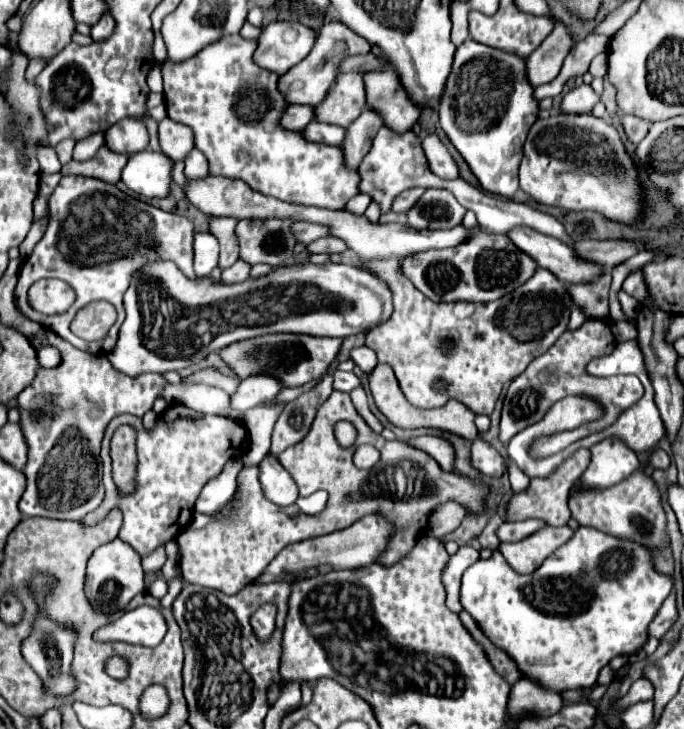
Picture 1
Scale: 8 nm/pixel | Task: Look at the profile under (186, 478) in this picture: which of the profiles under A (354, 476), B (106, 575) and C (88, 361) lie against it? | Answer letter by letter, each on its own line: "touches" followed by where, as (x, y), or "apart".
A: touches (182, 531)
B: touches (131, 546)
C: touches (101, 459)

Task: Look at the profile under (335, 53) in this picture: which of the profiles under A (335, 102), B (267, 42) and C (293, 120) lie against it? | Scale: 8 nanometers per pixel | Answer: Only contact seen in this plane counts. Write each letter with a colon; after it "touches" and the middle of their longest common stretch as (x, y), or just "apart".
A: touches (327, 91)
B: touches (301, 59)
C: touches (301, 104)

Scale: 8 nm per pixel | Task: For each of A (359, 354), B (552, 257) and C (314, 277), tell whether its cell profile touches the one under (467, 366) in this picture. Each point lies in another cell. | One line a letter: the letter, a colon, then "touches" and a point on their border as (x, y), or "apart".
A: touches (372, 351)
B: touches (553, 274)
C: touches (385, 284)

